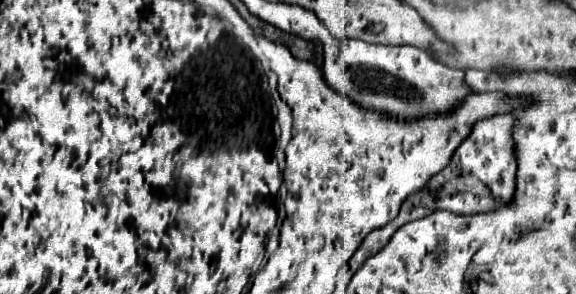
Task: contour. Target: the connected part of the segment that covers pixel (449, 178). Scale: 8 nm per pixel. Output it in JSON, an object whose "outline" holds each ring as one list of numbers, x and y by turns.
{"outline":[[508,114,478,120,472,126,468,138,464,138,464,142,456,148,450,164,438,174,434,174,422,190,410,194,404,200,398,218,394,218,384,228,368,234,360,250,350,260,350,272,356,272,366,262,366,258,380,252,402,224,422,218,422,210,428,210,428,206,432,206,432,210,450,210,454,214,478,214,508,204,514,194,514,174,516,174,514,142,510,138,510,128,512,128,512,116]]}

